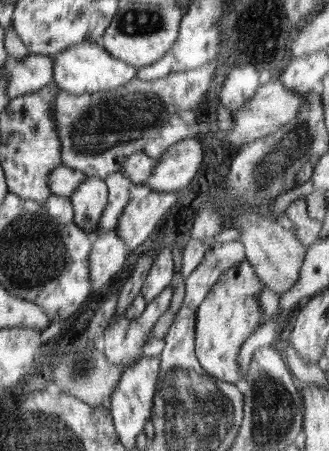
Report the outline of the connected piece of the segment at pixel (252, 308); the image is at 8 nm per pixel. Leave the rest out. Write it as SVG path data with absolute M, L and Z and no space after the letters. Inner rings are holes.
M245 258L215 282L197 308L195 354L201 368L211 377L216 377L223 387L228 383L232 385L242 383L238 356L246 339L262 324L263 310L258 303L262 288L263 283Z

